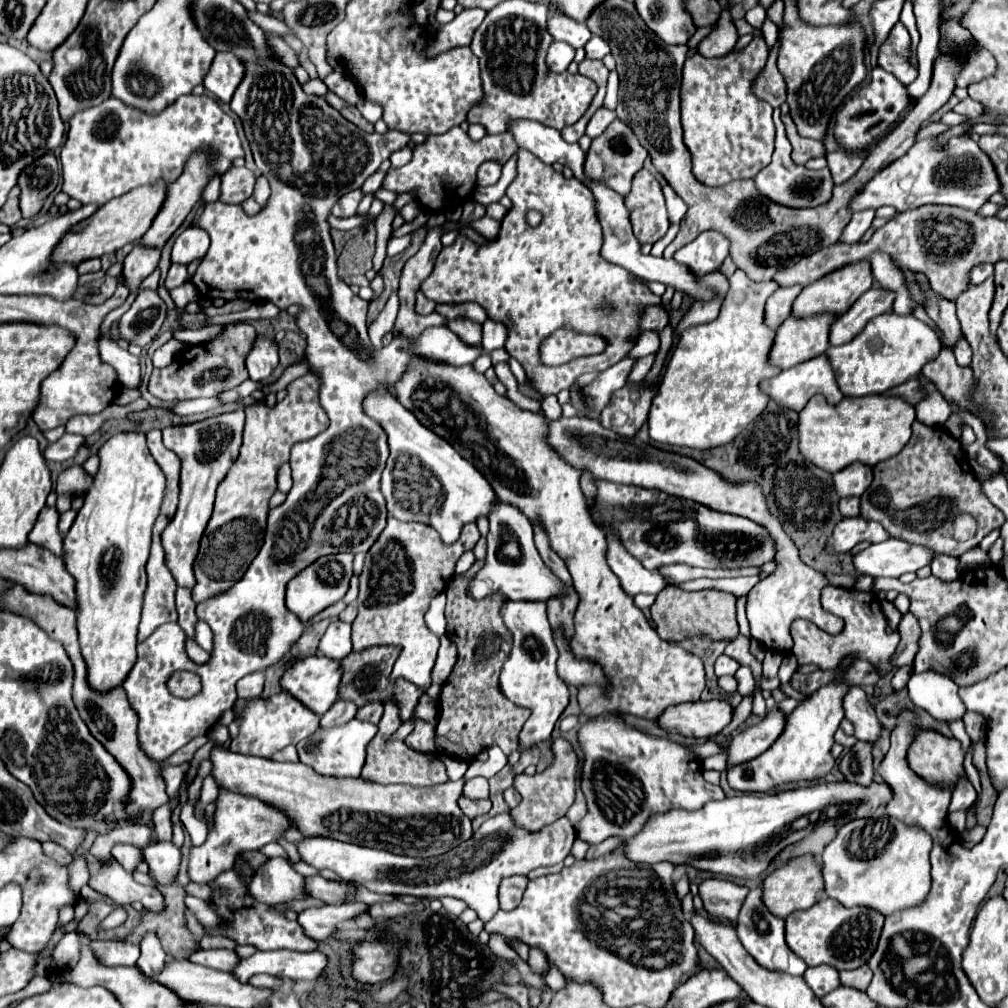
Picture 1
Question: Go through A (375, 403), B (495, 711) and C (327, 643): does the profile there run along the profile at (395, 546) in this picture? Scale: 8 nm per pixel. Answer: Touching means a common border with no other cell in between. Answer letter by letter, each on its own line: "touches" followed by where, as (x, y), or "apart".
A: touches (433, 528)
B: touches (447, 583)
C: touches (350, 638)

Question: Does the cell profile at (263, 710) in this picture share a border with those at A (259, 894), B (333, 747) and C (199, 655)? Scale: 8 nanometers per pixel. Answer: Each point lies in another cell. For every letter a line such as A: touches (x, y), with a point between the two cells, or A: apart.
A: apart
B: touches (307, 736)
C: apart

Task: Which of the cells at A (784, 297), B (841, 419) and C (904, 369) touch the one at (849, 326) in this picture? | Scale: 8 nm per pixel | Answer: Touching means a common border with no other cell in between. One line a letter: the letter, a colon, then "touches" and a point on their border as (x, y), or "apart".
A: apart
B: apart
C: touches (861, 331)

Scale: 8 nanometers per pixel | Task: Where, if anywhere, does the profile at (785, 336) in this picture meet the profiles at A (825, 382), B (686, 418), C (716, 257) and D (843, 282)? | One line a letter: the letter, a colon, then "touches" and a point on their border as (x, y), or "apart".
A: touches (802, 362)
B: touches (769, 351)
C: apart
D: touches (814, 315)

